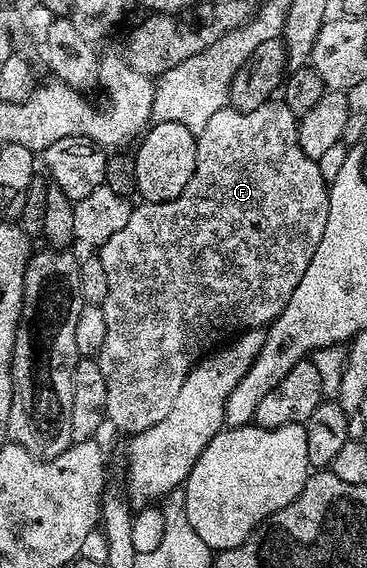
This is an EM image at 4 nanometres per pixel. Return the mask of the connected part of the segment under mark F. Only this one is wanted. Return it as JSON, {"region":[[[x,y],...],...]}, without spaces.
{"region":[[[281,100],[266,102],[261,104],[261,108],[252,110],[224,108],[213,112],[205,128],[198,131],[195,151],[197,160],[193,176],[189,184],[185,184],[185,192],[168,202],[143,202],[136,205],[129,220],[125,220],[125,228],[121,228],[121,232],[113,232],[113,236],[109,236],[97,250],[101,268],[105,268],[105,276],[109,280],[109,292],[102,305],[105,312],[105,344],[97,355],[97,361],[101,372],[105,372],[110,425],[124,430],[127,436],[145,432],[169,416],[181,392],[181,384],[185,384],[189,372],[200,358],[214,351],[224,340],[240,332],[270,327],[275,318],[281,316],[289,304],[289,296],[297,292],[297,284],[301,284],[305,268],[309,268],[309,260],[313,260],[313,252],[317,252],[317,244],[321,244],[321,236],[325,236],[325,220],[329,220],[329,183],[321,176],[318,161],[301,152],[297,115]]]}

